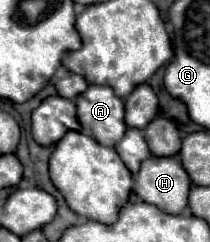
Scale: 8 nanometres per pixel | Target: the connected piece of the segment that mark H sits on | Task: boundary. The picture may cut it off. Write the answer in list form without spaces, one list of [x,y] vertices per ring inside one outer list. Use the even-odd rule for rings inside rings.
[[[151,156],[143,160],[135,182],[135,192],[143,202],[153,204],[167,214],[181,214],[187,206],[189,190],[191,180],[179,162],[179,156]]]

